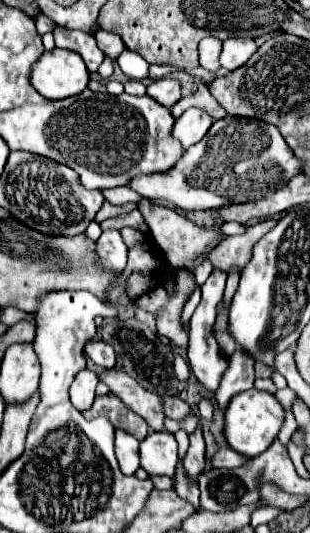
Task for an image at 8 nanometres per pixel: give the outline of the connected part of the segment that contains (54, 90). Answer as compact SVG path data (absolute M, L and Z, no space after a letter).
M53 48L33 66L31 84L47 100L61 100L81 94L89 84L89 72L79 54Z

